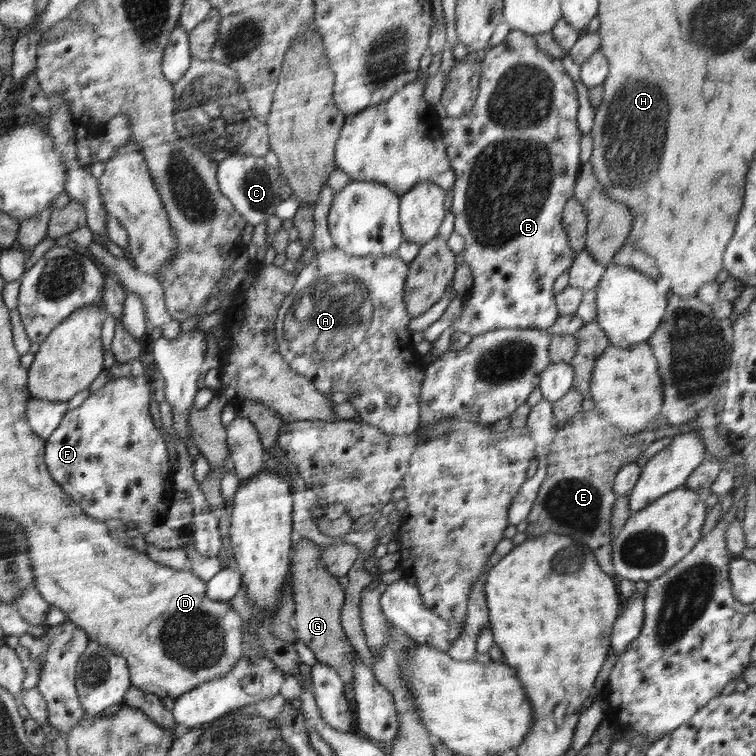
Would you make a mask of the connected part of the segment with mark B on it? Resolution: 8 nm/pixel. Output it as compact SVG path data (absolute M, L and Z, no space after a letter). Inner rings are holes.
M511 30L504 38L502 44L494 48L488 47L486 51L486 58L480 62L482 74L480 75L478 97L476 97L474 106L472 106L470 112L458 119L453 120L451 117L446 117L442 120L442 140L444 140L446 145L446 154L450 161L450 166L456 173L456 182L454 182L454 189L449 198L449 203L452 205L452 214L455 216L453 232L458 232L460 236L464 237L464 262L472 269L473 286L470 289L468 298L465 299L462 316L458 316L442 332L442 336L432 342L432 349L428 354L430 357L428 362L432 362L435 360L434 358L442 356L442 353L449 350L451 337L456 331L466 332L466 334L474 337L500 328L538 328L549 330L556 318L560 316L556 306L553 284L560 275L568 272L574 257L576 257L576 252L568 244L568 234L566 234L566 230L562 226L562 211L566 202L574 195L575 184L582 165L579 161L579 144L583 133L578 130L576 122L579 100L572 77L564 70L560 59L553 58L540 50L535 44L534 37L531 37L524 31Z

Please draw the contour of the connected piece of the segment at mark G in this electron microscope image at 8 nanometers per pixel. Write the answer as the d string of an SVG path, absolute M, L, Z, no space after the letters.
M308 538L295 540L296 549L291 553L292 564L292 592L294 592L294 602L296 610L294 611L293 621L295 634L298 641L302 641L312 652L314 652L317 662L331 667L343 680L343 684L352 683L353 669L351 666L354 657L358 657L356 649L348 640L340 624L340 612L344 604L344 580L329 573L328 566L322 561L322 551L320 546Z

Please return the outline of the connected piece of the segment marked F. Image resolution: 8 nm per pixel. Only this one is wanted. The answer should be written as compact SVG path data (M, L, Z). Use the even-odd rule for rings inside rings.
M144 374L112 379L78 408L68 411L45 445L45 464L49 473L86 516L101 522L116 518L142 534L167 523L168 510L175 502L176 491L172 485L174 473L169 465L165 441L161 432L155 429L149 412L153 395L151 378Z

